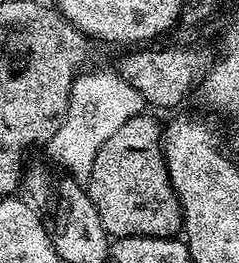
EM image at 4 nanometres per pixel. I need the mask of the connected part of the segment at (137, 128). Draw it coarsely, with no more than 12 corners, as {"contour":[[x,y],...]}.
{"contour":[[128,119],[84,188],[111,238],[173,237],[163,126]]}

